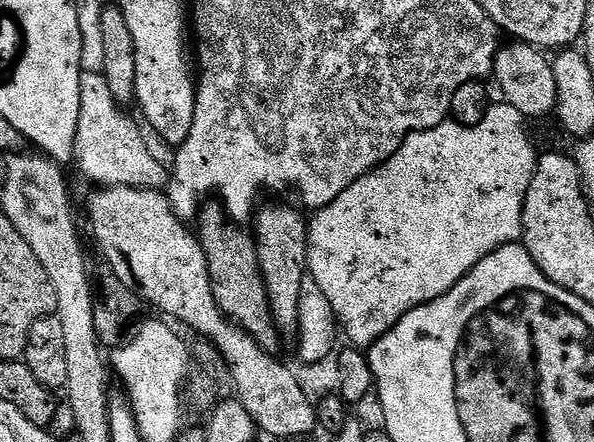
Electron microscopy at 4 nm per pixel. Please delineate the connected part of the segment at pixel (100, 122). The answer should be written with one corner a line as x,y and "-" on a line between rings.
101,73
82,74
82,106
80,123
76,135
74,161
82,173
98,187
128,185
157,190
165,186
168,169
150,154
138,125
126,114
127,110
108,91
106,80

